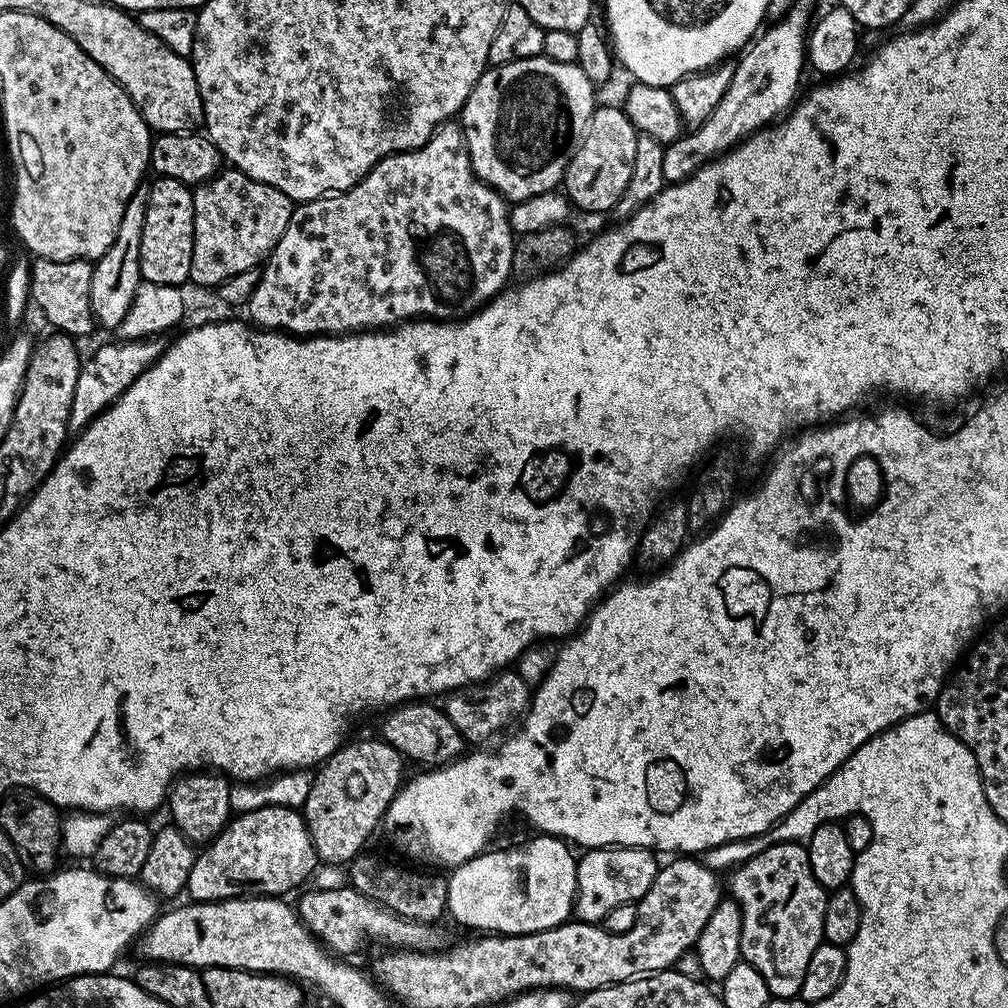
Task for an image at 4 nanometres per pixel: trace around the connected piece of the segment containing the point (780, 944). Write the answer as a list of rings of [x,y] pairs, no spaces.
[[[803,843],[775,844],[770,846],[770,850],[762,850],[762,854],[731,869],[731,876],[730,896],[740,908],[742,922],[740,955],[743,963],[754,966],[754,970],[758,970],[762,978],[766,978],[769,997],[778,1000],[799,997],[802,978],[806,978],[806,965],[810,963],[814,950],[818,950],[818,946],[825,943],[824,915],[828,901],[825,888],[816,881],[810,870],[807,847]]]

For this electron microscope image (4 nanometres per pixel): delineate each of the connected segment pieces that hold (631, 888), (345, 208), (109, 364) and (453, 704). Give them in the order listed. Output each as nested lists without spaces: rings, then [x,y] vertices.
[[[594,848],[583,855],[576,862],[574,916],[586,924],[600,924],[614,906],[639,902],[650,890],[658,871],[657,857],[647,848]]]
[[[449,122],[440,125],[436,133],[420,148],[413,152],[395,152],[382,162],[378,162],[354,185],[344,192],[320,196],[317,200],[305,200],[297,203],[292,217],[263,265],[260,281],[250,294],[246,311],[247,319],[255,327],[274,332],[286,332],[289,336],[307,338],[309,336],[338,336],[363,332],[365,330],[387,330],[397,324],[411,322],[417,318],[451,322],[479,312],[485,304],[495,301],[505,291],[508,275],[514,272],[512,267],[512,249],[514,233],[509,220],[509,201],[495,192],[488,184],[483,184],[474,174],[468,157],[468,147],[464,145],[464,129],[459,123]]]
[[[160,338],[147,340],[120,340],[116,344],[104,344],[92,357],[80,365],[78,386],[74,386],[74,402],[70,402],[69,429],[83,430],[95,416],[102,414],[133,384],[151,364],[164,353],[165,341]]]
[[[504,670],[487,682],[447,693],[442,707],[450,722],[458,726],[458,734],[462,734],[464,741],[476,746],[479,745],[476,744],[479,740],[488,740],[496,735],[499,737],[507,724],[515,725],[518,717],[528,711],[532,694],[533,689],[522,680],[516,670]]]

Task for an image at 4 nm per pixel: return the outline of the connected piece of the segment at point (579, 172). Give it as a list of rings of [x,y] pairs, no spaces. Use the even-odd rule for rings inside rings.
[[[597,107],[588,123],[582,146],[578,146],[574,158],[564,171],[562,181],[563,191],[577,209],[580,207],[584,212],[606,214],[613,211],[623,192],[627,190],[630,174],[633,173],[637,135],[636,128],[624,113],[623,107]]]

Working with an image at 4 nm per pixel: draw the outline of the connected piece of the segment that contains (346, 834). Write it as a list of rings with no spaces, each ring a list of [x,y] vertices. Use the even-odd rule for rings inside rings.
[[[383,738],[375,739],[356,740],[353,744],[351,742],[341,744],[339,750],[319,765],[318,771],[315,773],[310,798],[306,798],[302,815],[312,838],[312,845],[316,848],[317,857],[325,865],[347,865],[365,851],[364,843],[371,838],[375,828],[381,827],[390,802],[402,787],[402,781],[405,779],[404,767],[406,767],[404,756]]]

